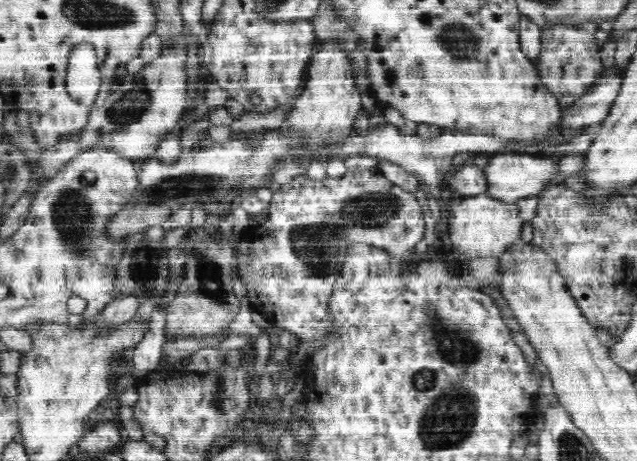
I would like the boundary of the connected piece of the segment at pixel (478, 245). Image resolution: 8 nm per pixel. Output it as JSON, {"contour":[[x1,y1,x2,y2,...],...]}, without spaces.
{"contour":[[487,192,483,194,464,196,460,202,451,203,452,218,450,239,452,245,463,255,471,259,477,257,502,257,514,243,521,241,521,233,527,221,522,218,518,201,503,201]]}

